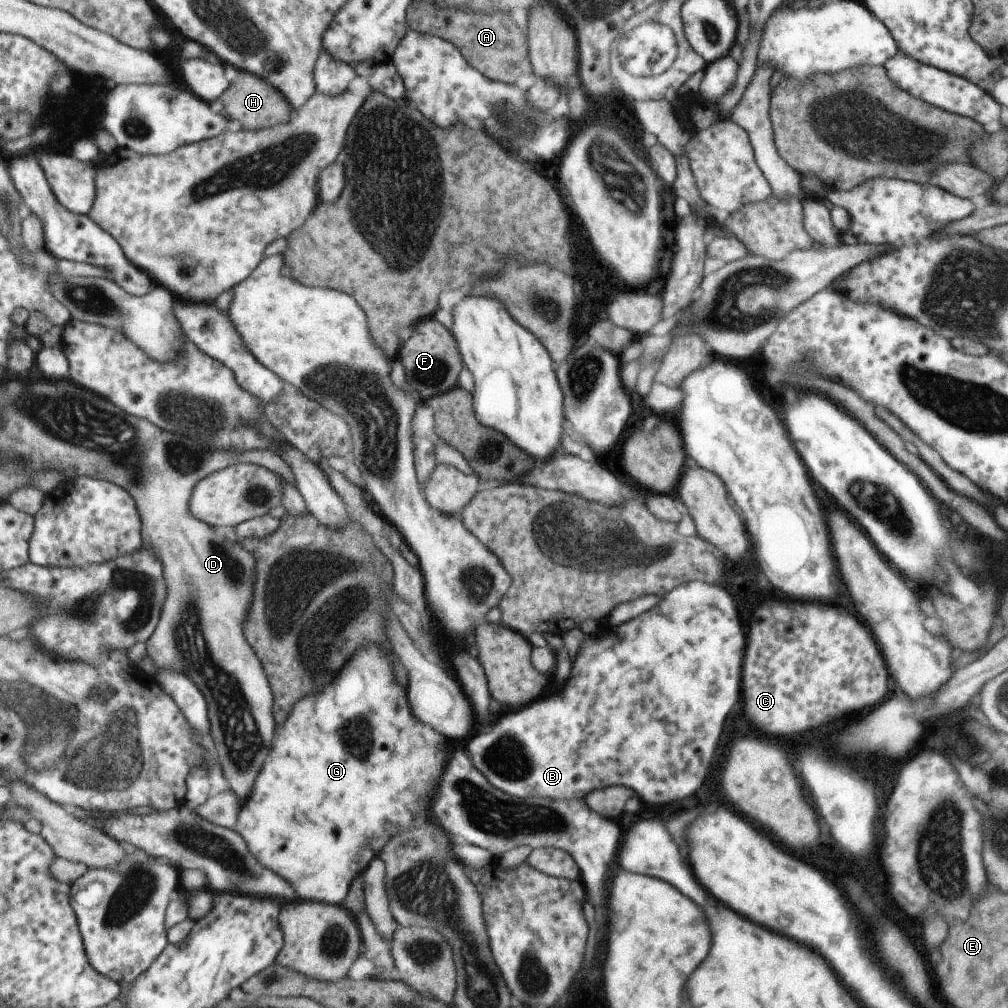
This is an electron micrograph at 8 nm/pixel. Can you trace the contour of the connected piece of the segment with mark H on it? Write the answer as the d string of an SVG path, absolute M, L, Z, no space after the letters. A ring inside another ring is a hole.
M241 72L239 84L231 84L229 90L223 94L225 110L233 120L241 120L247 130L259 130L259 128L269 128L289 121L291 116L291 106L287 97L277 88L273 88L269 82L253 76L251 72Z

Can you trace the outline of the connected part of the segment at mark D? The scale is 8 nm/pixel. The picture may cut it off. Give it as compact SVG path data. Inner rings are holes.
M121 409L115 410L115 412L121 414L127 420L127 424L131 424L137 432L137 438L135 438L137 442L135 442L133 452L139 452L139 454L125 454L125 458L129 458L129 456L137 458L133 462L133 466L131 466L131 460L119 460L119 462L107 460L105 454L99 454L93 450L83 450L81 446L77 446L79 452L75 456L71 456L75 448L67 448L69 456L57 456L57 458L61 458L63 464L73 464L75 468L81 468L81 470L75 470L75 476L80 476L79 479L115 480L115 484L126 488L135 497L138 507L142 511L144 526L142 534L145 536L153 534L153 540L150 540L148 545L154 548L162 560L164 576L167 576L168 582L168 597L164 604L162 619L149 639L147 652L158 668L175 667L198 684L208 702L208 715L212 724L211 732L213 732L213 740L217 744L223 776L228 781L229 789L234 790L241 800L245 800L243 802L243 806L245 806L250 799L257 775L266 763L267 755L271 752L276 731L272 707L274 703L272 686L266 670L259 663L259 659L244 633L244 622L254 597L256 558L242 547L240 539L231 542L225 536L217 534L210 524L199 520L192 513L190 504L195 487L204 478L234 464L255 463L267 467L279 473L293 486L296 486L296 476L291 465L288 465L283 457L273 451L265 449L227 451L218 447L211 450L210 445L206 445L202 440L182 437L169 431L163 432L150 420L129 416L129 413ZM119 464L127 466L127 468L117 470ZM153 470L157 470L161 476L151 476ZM151 518L155 518L159 524L151 524Z

